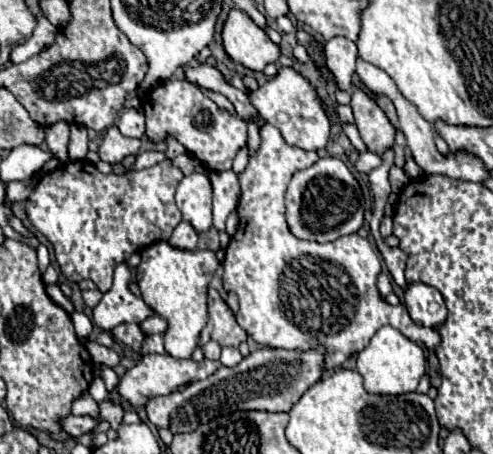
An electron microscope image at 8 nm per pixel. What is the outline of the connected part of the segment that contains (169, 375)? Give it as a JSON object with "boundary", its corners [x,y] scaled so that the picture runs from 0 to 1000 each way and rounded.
{"boundary":[[[290,782],[266,813],[258,813],[241,830],[237,861],[241,861],[245,879],[258,883],[262,892],[290,896],[298,879],[310,879],[323,870],[343,870],[391,839],[408,839],[408,835],[424,830],[428,822],[436,822],[444,808],[448,808],[444,795],[424,795],[424,791],[412,791],[408,800],[400,800],[387,791],[351,791],[343,782]]]}

